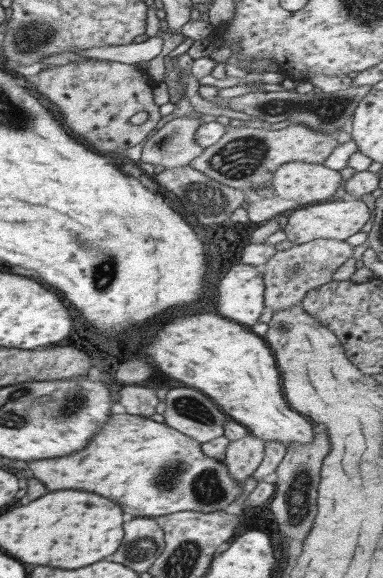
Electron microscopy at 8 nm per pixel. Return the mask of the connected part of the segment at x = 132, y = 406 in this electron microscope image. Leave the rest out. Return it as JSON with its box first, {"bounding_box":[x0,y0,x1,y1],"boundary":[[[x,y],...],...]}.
{"bounding_box":[119,385,159,417],"boundary":[[[145,385],[125,386],[119,392],[119,402],[130,415],[149,417],[155,414],[159,398],[157,390],[151,390]]]}

